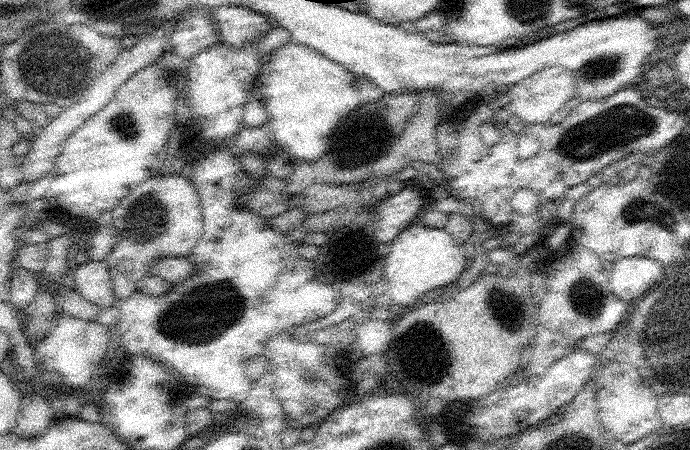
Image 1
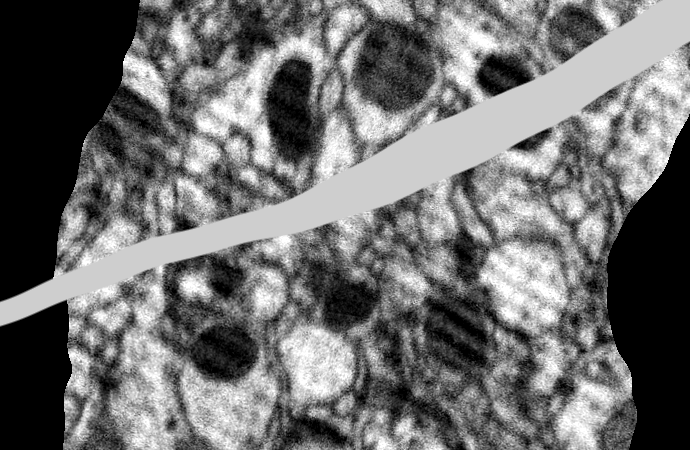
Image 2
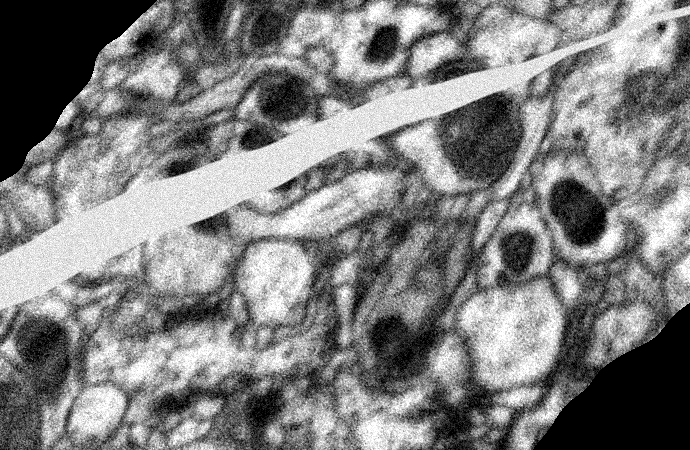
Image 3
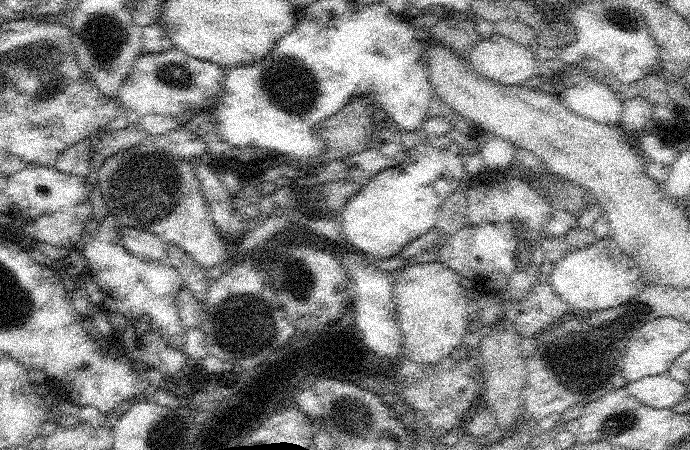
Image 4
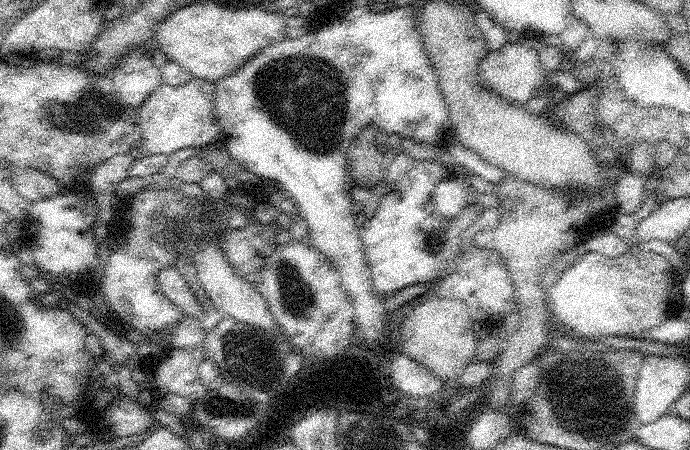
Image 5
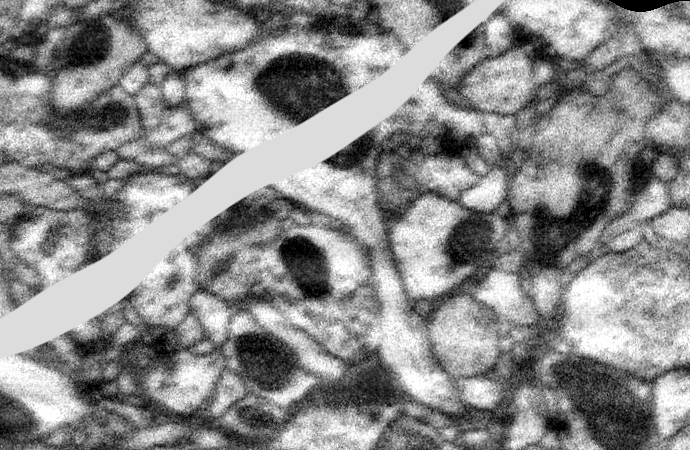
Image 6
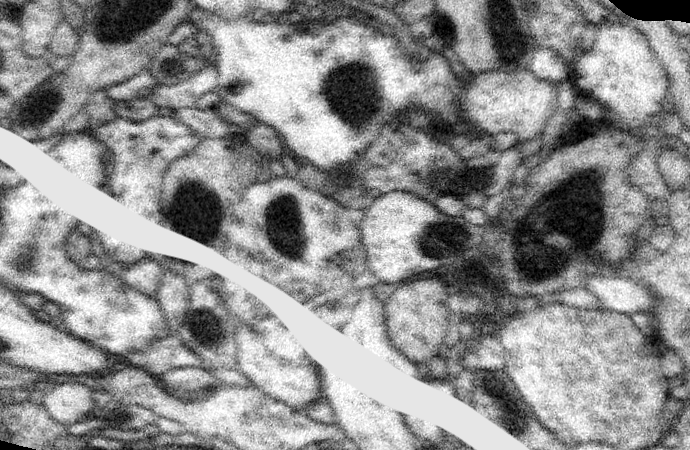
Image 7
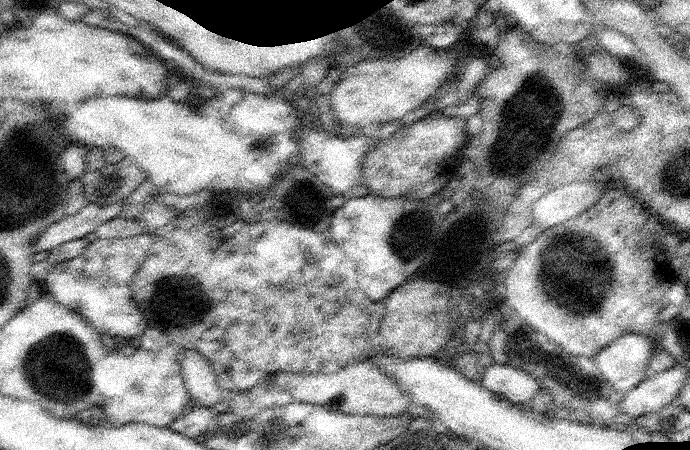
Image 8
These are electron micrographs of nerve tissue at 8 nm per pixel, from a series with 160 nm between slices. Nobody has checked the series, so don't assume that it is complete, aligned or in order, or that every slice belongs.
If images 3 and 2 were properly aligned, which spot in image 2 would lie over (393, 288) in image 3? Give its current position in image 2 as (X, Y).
(426, 279)

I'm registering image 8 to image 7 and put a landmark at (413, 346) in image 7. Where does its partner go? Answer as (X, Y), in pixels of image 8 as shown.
(448, 343)

